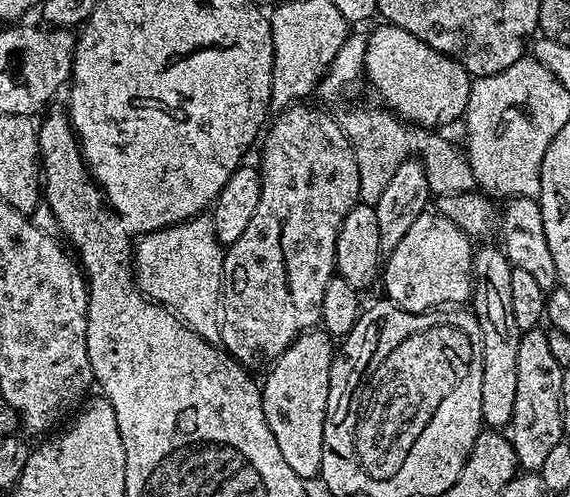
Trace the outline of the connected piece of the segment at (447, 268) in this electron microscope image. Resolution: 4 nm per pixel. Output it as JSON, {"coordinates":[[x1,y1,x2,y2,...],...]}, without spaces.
{"coordinates":[[426,211,414,219,402,243,387,254,382,265,382,281,397,310,421,315,441,307,460,307,472,296,474,241,450,219,435,211]]}

